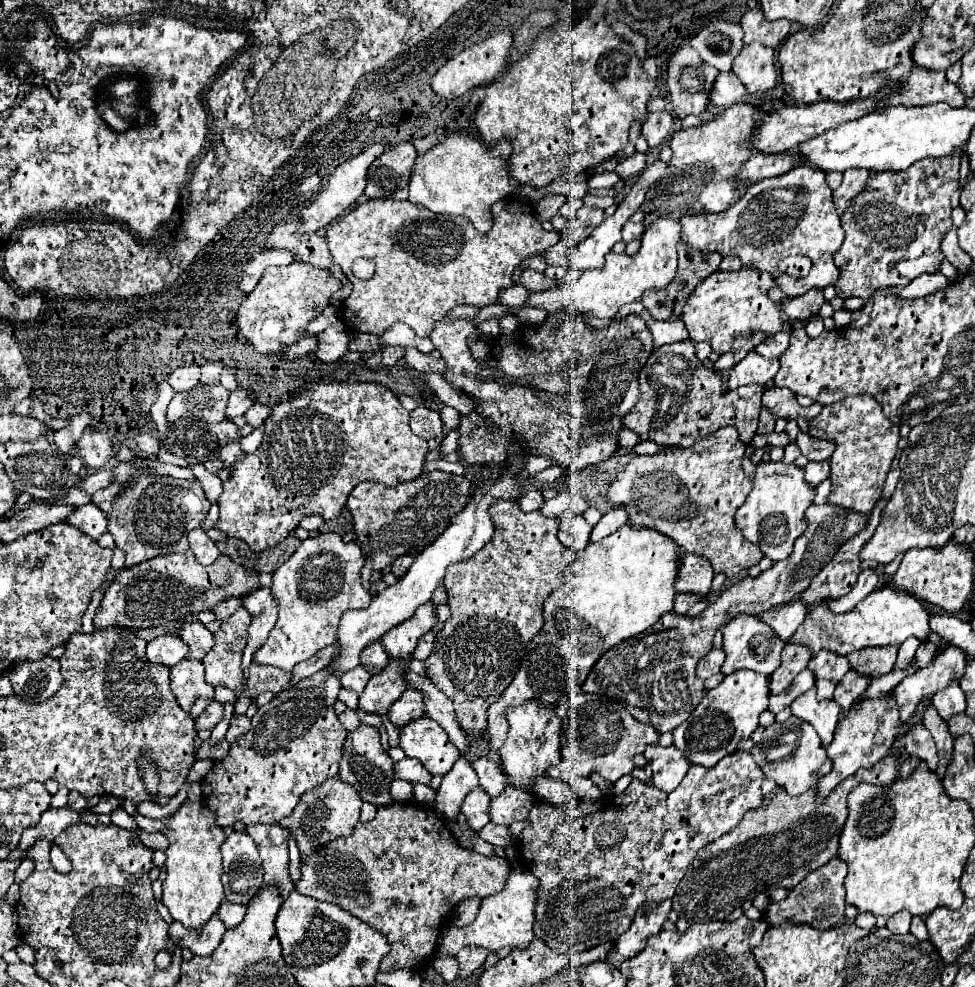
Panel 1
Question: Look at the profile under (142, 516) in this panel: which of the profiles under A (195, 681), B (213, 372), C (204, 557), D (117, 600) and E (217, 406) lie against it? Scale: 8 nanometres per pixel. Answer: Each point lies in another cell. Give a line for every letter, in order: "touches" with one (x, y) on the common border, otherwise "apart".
A: apart
B: apart
C: touches (188, 538)
D: touches (157, 556)
E: apart

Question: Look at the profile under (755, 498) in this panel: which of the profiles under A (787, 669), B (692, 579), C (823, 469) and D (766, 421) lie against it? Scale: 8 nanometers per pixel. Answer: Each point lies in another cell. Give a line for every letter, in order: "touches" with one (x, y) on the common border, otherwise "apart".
A: apart
B: apart
C: touches (806, 480)
D: apart

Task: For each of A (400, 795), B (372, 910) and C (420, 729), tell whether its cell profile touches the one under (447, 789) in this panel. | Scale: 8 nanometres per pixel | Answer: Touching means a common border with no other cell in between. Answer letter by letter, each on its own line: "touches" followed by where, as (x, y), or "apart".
A: apart
B: touches (441, 816)
C: touches (451, 767)

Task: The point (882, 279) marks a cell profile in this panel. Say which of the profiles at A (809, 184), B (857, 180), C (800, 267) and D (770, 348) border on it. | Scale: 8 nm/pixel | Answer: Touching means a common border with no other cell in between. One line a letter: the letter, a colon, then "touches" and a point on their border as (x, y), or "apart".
A: touches (838, 248)
B: touches (856, 196)
C: apart
D: apart

